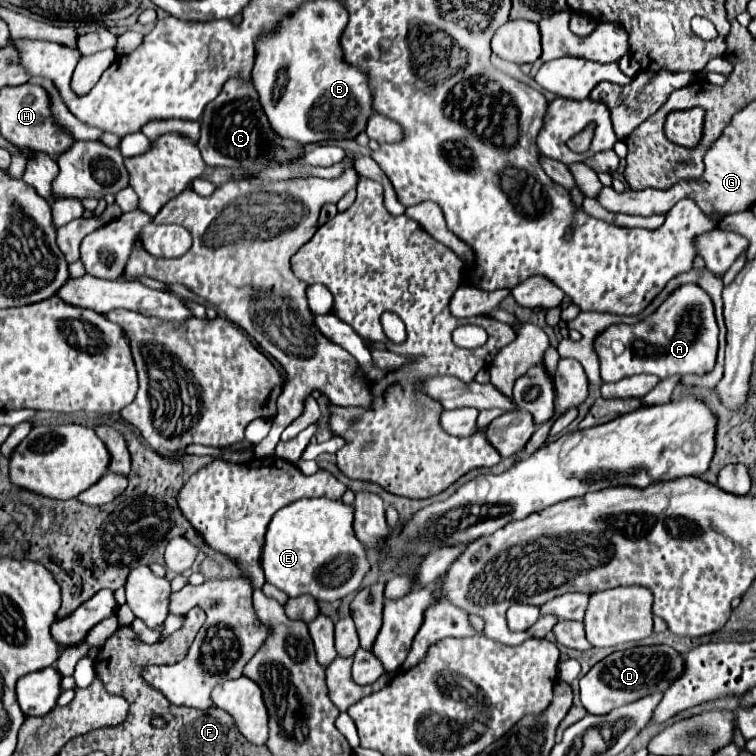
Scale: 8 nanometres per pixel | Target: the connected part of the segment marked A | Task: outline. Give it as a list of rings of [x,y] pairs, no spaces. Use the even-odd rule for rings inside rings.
[[[694,283],[680,285],[668,299],[646,319],[636,325],[610,325],[596,341],[594,349],[600,359],[600,373],[606,383],[616,383],[624,377],[650,373],[660,379],[672,375],[706,375],[714,369],[718,351],[718,325],[714,305],[704,289]],[[644,361],[650,361],[650,367]]]

